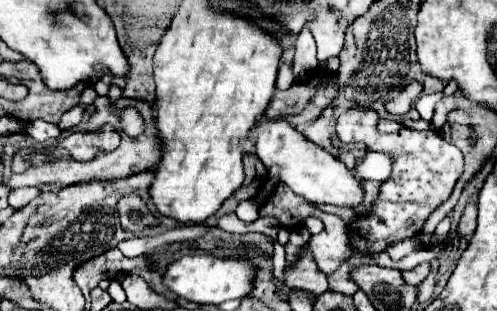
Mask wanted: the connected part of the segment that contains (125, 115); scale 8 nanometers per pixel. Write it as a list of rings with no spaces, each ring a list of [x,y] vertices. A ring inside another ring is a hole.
[[[126,108],[120,114],[121,124],[126,124],[126,134],[136,138],[144,130],[144,120],[134,108]]]

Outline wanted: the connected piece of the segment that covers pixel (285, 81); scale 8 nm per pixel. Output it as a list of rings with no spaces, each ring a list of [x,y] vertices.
[[[281,64],[279,76],[277,76],[277,88],[287,90],[287,88],[293,86],[293,82],[295,82],[295,78],[293,78],[293,72],[291,72],[291,64]]]

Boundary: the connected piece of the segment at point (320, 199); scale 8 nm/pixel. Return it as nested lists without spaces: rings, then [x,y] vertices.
[[[261,120],[255,126],[255,154],[265,164],[271,180],[285,182],[295,194],[303,196],[311,204],[355,208],[363,200],[363,188],[359,182],[355,182],[351,170],[347,170],[345,164],[331,156],[327,150],[307,140],[287,120]]]

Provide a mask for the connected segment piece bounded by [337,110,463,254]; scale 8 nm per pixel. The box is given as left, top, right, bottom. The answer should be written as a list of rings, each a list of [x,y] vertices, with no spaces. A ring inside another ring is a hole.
[[[347,110],[337,118],[337,136],[343,138],[363,138],[367,152],[383,152],[391,156],[391,176],[381,184],[379,196],[371,210],[363,218],[353,218],[347,226],[349,246],[355,246],[359,254],[379,254],[391,246],[397,236],[398,241],[418,234],[429,214],[441,206],[453,192],[455,182],[463,172],[463,154],[453,144],[445,142],[437,132],[425,130],[399,130],[395,134],[377,132],[379,116],[373,110]]]

